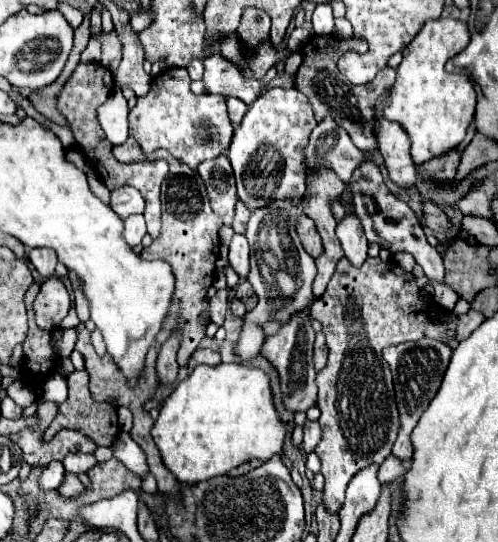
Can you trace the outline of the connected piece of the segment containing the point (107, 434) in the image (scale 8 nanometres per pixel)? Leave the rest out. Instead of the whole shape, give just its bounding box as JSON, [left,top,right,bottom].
[42,371,120,447]

